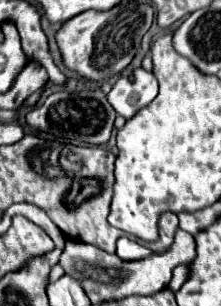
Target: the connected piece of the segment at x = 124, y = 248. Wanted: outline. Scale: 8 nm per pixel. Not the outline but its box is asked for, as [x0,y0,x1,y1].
[116,236,152,260]

